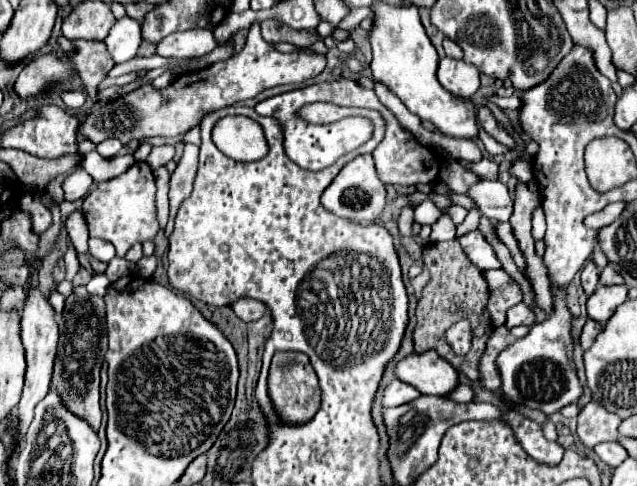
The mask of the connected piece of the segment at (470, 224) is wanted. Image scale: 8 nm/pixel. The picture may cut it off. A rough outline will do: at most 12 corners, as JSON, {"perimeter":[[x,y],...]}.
{"perimeter":[[471,208],[457,226],[457,236],[477,230],[479,210]]}

